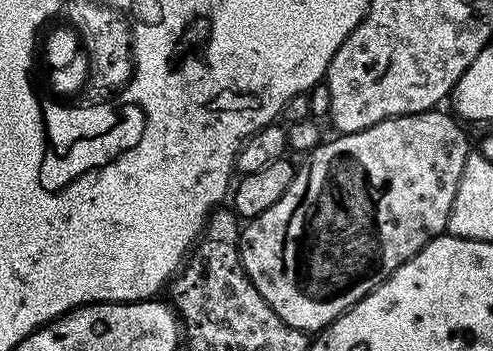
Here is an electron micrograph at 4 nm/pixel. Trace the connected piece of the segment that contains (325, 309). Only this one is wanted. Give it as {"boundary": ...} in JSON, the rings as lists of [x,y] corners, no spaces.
{"boundary":[[[435,108],[426,110],[423,114],[396,116],[380,124],[372,124],[372,128],[364,128],[364,132],[338,134],[331,142],[330,139],[323,141],[321,146],[305,155],[303,162],[306,163],[295,169],[292,184],[288,184],[288,192],[284,192],[284,196],[280,196],[280,200],[276,200],[276,204],[272,204],[268,212],[260,212],[260,216],[249,219],[241,227],[238,256],[242,260],[242,267],[252,280],[256,292],[260,292],[264,300],[268,300],[272,312],[276,312],[276,316],[280,316],[284,324],[307,332],[325,330],[344,311],[352,309],[360,299],[371,294],[381,282],[388,280],[388,276],[392,276],[392,272],[396,272],[400,264],[412,260],[412,256],[421,252],[432,239],[447,233],[446,225],[450,219],[452,204],[456,200],[456,188],[460,184],[460,176],[464,172],[464,164],[472,152],[472,146],[462,131],[463,123],[453,113],[445,114],[444,111],[445,109]]]}

